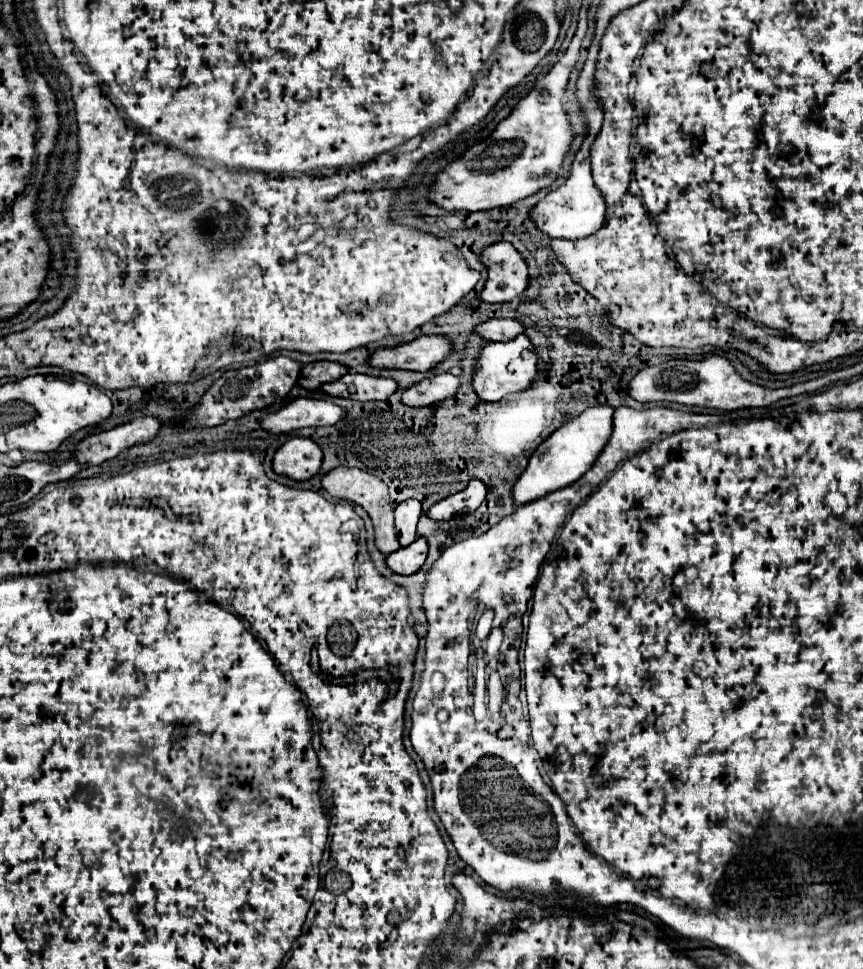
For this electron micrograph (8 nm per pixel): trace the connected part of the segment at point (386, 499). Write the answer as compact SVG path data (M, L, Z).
M336 467L332 469L330 473L326 473L322 477L322 487L334 497L334 499L344 499L344 501L352 501L356 505L360 505L368 515L370 519L374 521L374 531L376 531L376 545L378 549L384 553L384 555L390 555L394 551L400 549L400 543L398 543L398 535L396 535L396 529L394 529L394 507L390 503L390 495L388 495L388 487L386 483L376 477L376 475L370 475L362 469L348 469L348 467Z

